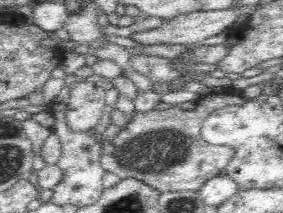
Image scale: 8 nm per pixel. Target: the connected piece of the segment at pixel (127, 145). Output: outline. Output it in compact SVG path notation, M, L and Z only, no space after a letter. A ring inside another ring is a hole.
M227 88L218 95L202 96L194 110L164 106L149 113L138 113L113 141L101 148L101 166L120 178L137 178L160 193L199 190L215 176L224 173L235 150L226 145L208 145L202 138L202 125L216 109L240 103L241 91Z

